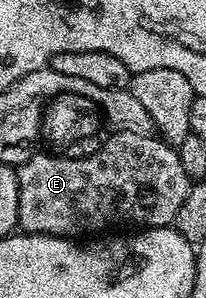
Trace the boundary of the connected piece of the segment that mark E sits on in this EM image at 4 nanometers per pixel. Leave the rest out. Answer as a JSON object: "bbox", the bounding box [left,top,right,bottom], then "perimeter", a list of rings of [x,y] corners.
{"bbox":[16,130,190,239],"perimeter":[[[117,130],[116,135],[112,135],[103,144],[99,144],[98,149],[93,155],[87,155],[81,159],[69,159],[67,155],[58,155],[49,153],[49,155],[40,155],[34,153],[26,162],[20,164],[16,175],[18,179],[18,227],[21,232],[30,235],[57,235],[63,239],[69,237],[88,237],[91,231],[104,231],[107,227],[128,227],[124,229],[151,229],[153,227],[167,227],[175,224],[176,214],[186,201],[186,193],[190,186],[190,180],[186,171],[182,167],[182,161],[179,160],[179,153],[175,146],[169,145],[163,139],[152,133],[141,133],[138,131]]]}

